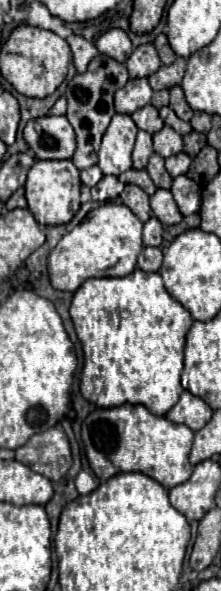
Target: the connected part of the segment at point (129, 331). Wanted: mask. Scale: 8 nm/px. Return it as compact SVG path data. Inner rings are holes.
M136 268L132 274L122 276L122 278L88 278L74 292L74 298L72 298L72 304L70 304L70 316L72 316L72 322L74 322L76 334L78 334L80 342L82 342L82 350L84 350L84 370L82 370L80 392L82 392L82 396L88 402L92 402L92 404L96 404L100 408L114 408L114 406L128 404L128 402L130 404L144 404L152 414L158 414L158 416L164 416L176 404L176 400L184 392L184 388L180 384L180 374L182 374L182 368L184 368L184 342L186 342L186 332L190 330L190 326L192 326L194 320L192 320L190 312L178 300L174 300L166 292L162 276L158 272L142 272L140 268Z

